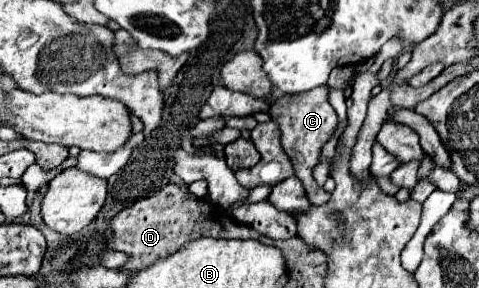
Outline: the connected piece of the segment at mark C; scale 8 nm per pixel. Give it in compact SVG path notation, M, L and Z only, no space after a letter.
M317 87L317 89L311 89L307 93L285 95L285 97L281 97L281 101L275 101L269 107L271 119L281 129L281 145L283 145L287 157L293 161L295 177L301 179L301 183L305 187L305 193L307 193L307 199L313 205L323 205L323 203L329 201L329 193L315 183L311 171L319 163L321 147L329 141L329 137L333 135L333 131L335 131L335 127L339 123L333 107L327 101L327 95L329 95L329 89L327 87Z

